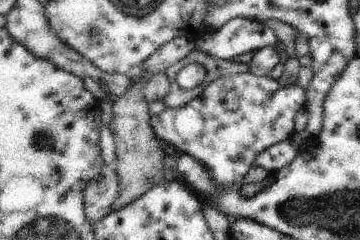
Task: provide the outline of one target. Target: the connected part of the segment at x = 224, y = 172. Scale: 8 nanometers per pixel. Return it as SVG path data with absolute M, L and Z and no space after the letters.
M245 70L215 78L197 98L183 106L163 108L161 114L151 116L149 126L159 142L167 140L183 152L183 156L189 156L201 164L213 184L213 192L205 196L203 204L207 204L207 208L215 208L215 194L221 194L229 186L239 188L253 168L255 158L263 150L297 136L293 118L299 108L305 108L305 90L297 82L281 86L269 76L257 78Z

